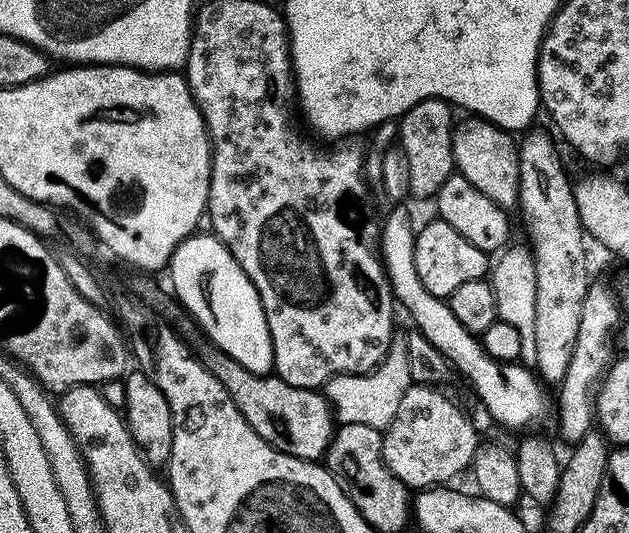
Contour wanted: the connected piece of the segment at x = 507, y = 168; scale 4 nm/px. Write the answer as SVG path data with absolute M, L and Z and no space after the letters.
M477 116L467 117L467 122L459 121L454 127L454 165L457 173L464 175L472 185L480 188L497 206L503 208L519 205L518 181L520 164L519 143L508 130L484 121Z

